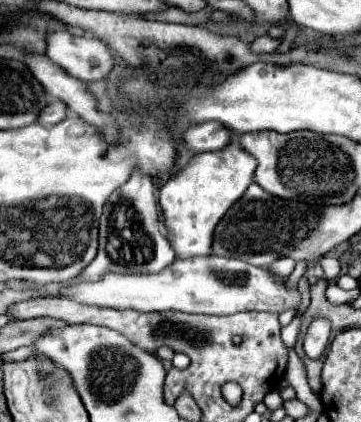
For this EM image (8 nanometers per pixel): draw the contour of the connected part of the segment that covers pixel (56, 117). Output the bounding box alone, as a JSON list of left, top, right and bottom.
[38,101,68,125]

